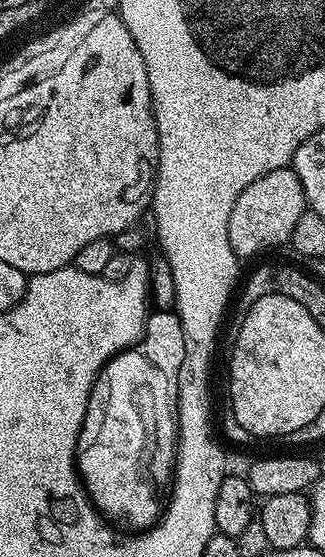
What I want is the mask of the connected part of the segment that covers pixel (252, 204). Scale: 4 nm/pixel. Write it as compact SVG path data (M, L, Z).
M281 167L264 173L264 177L252 181L252 185L248 185L248 189L244 189L240 197L236 197L236 205L232 205L232 213L228 217L228 241L232 245L234 254L239 260L246 261L249 255L258 255L269 247L278 247L281 243L289 244L292 229L296 221L300 221L300 213L307 210L307 207L306 194L294 170L290 167Z

